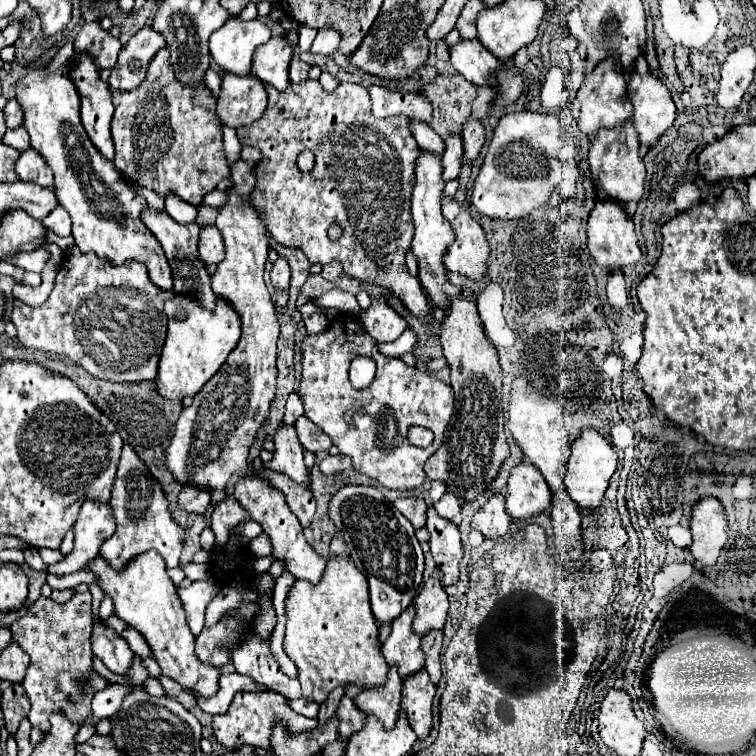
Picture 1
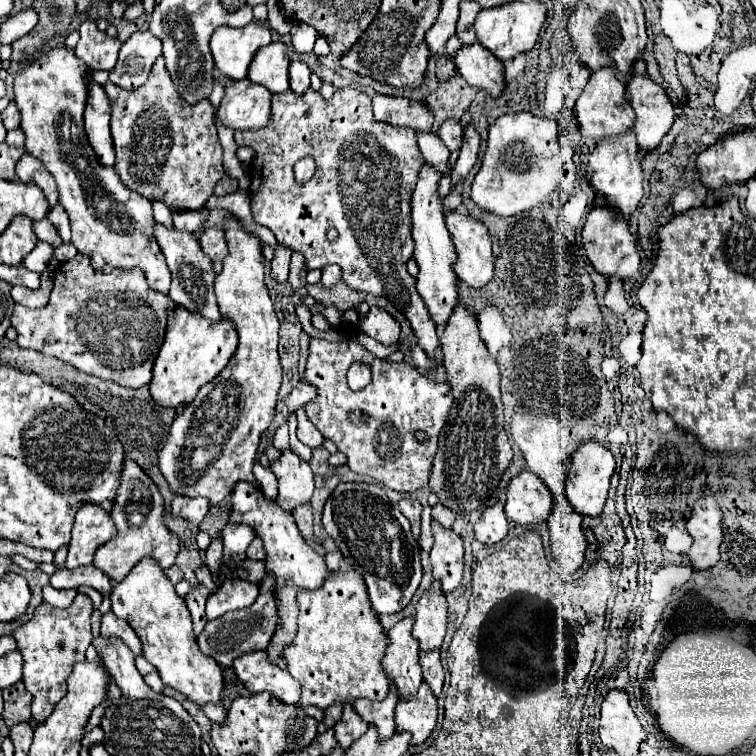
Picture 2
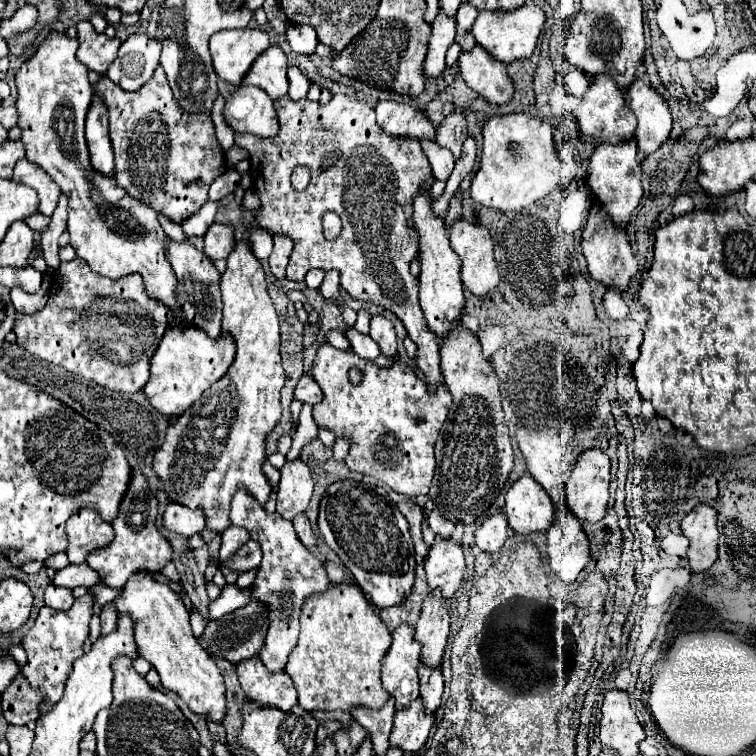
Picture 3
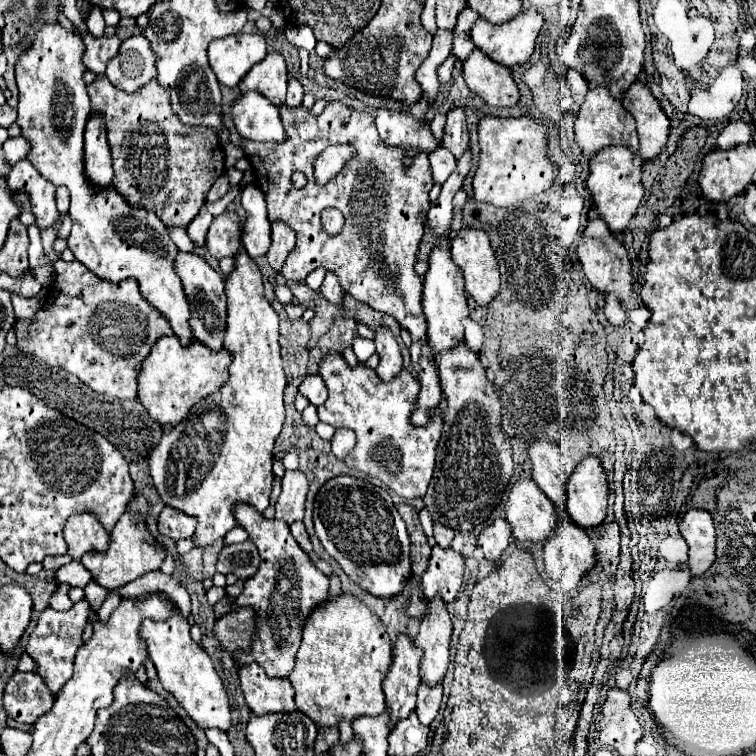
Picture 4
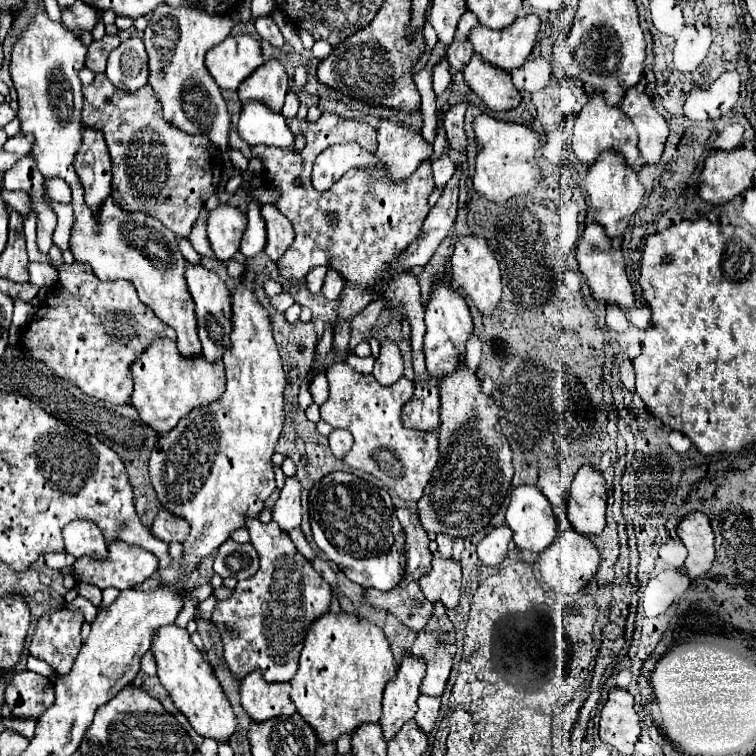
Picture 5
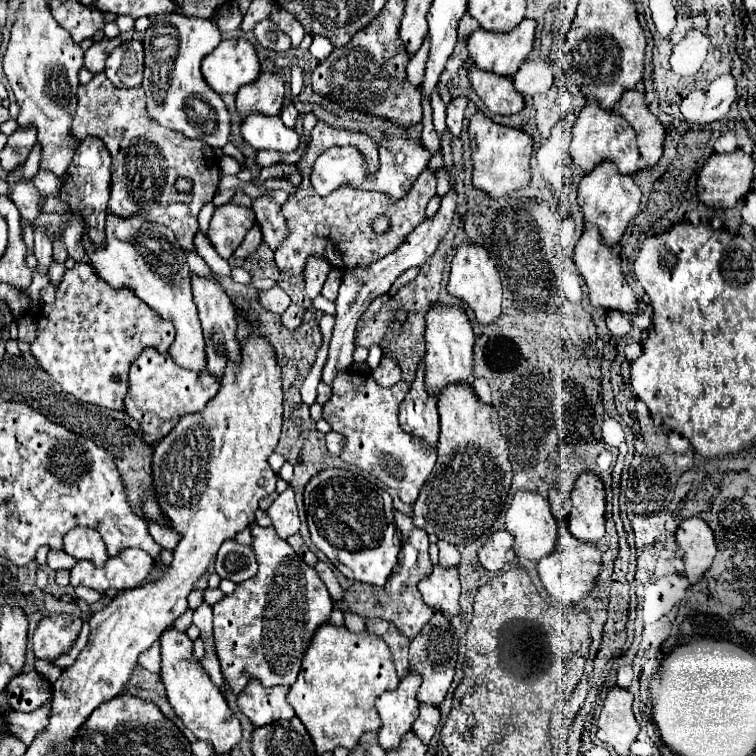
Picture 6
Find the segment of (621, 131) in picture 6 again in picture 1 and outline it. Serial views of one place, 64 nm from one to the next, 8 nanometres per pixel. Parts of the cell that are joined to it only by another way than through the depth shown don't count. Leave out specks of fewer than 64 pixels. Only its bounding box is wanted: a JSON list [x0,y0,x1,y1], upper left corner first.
[572,58,632,136]

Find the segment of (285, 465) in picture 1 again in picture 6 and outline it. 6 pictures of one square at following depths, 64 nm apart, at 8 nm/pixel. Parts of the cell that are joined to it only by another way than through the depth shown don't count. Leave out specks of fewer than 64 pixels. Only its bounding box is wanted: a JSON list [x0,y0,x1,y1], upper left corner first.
[266,488,300,540]

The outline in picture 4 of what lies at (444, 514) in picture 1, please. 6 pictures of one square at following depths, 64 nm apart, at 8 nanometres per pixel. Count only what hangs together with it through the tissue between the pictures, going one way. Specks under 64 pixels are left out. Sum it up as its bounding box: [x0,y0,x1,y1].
[434,524,454,548]

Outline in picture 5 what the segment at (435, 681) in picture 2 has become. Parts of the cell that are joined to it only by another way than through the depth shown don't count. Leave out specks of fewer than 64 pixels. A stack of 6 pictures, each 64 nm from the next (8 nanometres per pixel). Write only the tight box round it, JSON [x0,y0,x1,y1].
[414,696,440,736]

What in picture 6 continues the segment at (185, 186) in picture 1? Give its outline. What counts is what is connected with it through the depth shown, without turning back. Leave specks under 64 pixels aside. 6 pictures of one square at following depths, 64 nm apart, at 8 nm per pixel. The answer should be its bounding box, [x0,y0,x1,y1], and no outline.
[72,72,220,252]

